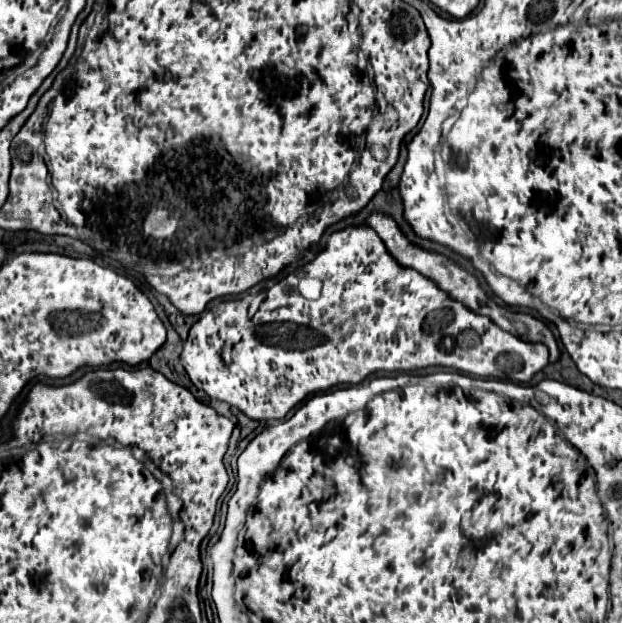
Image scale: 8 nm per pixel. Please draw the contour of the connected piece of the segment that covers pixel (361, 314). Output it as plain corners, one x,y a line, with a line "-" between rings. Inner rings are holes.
367,225
345,227
343,231
333,233
329,243
327,243
327,247
309,265
303,265
303,267
295,269
293,273
289,273
287,277
275,281
271,287
267,287
263,291
263,301
261,301
261,305
259,305
259,309
257,309
257,313
253,317
249,317
249,307
251,307
251,301
247,303
245,297
233,299
233,301
217,301
191,327
189,337
185,341
185,347
183,347
183,353
181,353
181,363
183,363
189,379
193,381
193,385
197,389
203,389
211,399
219,399
219,401
229,403
231,407
237,407
249,419
257,419
257,421
285,419
287,413
295,405
305,401
309,395
315,395
319,391
327,391
329,387
339,385
339,383
357,385
357,383
361,383
363,379
367,379
369,375
373,375
377,371
389,371
391,373
391,371
415,371
415,369
423,369
423,367
447,367
447,369
457,369
461,373
469,373
469,375
475,375
475,377
493,377
493,379
511,379
511,381
519,381
519,383
529,383
533,379
533,375
539,373
549,363
549,351
547,351
545,345
541,345
541,343
525,343
519,337
515,337
515,335
511,335
511,333
507,333
503,329
497,329
497,325
493,325
493,321
489,321
489,317
481,317
481,315
465,309
465,305
461,305
459,301
453,301
451,297
447,297
437,285
433,285
433,281
429,281
421,273
397,265
397,261
393,261
393,257
389,255
385,245
377,237
377,233
373,233
373,229
367,227
-
305,277
315,277
315,279
323,281
323,291
321,291
321,297
317,301
309,301
309,299
301,297
297,287
299,287
299,281
305,279
-
229,339
235,341
235,353
233,353
233,363
225,365
223,359
221,359
221,351
223,351
223,345

